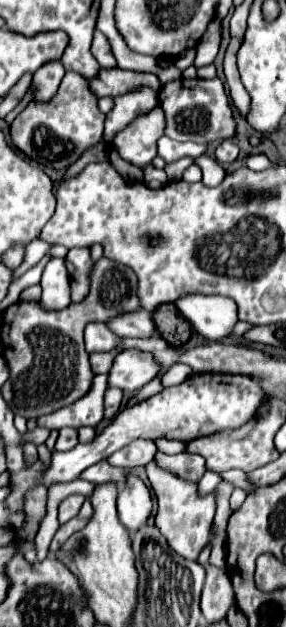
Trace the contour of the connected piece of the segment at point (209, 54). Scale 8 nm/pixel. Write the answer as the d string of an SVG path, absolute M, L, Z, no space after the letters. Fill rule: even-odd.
M215 18L209 24L203 38L199 40L199 44L197 44L197 56L195 56L195 62L193 62L195 68L213 64L213 60L217 56L217 50L219 50L219 42L221 42L221 32L219 30L221 30L221 18Z

